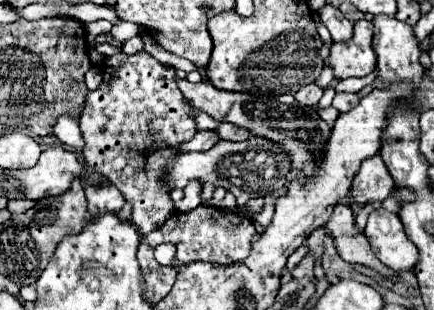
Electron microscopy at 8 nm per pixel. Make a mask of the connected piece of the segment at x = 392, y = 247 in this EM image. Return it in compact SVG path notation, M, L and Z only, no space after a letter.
M384 207L374 209L368 215L364 229L368 243L372 245L374 255L390 269L404 271L412 269L418 261L416 245L406 237L402 221L396 213L386 211Z

